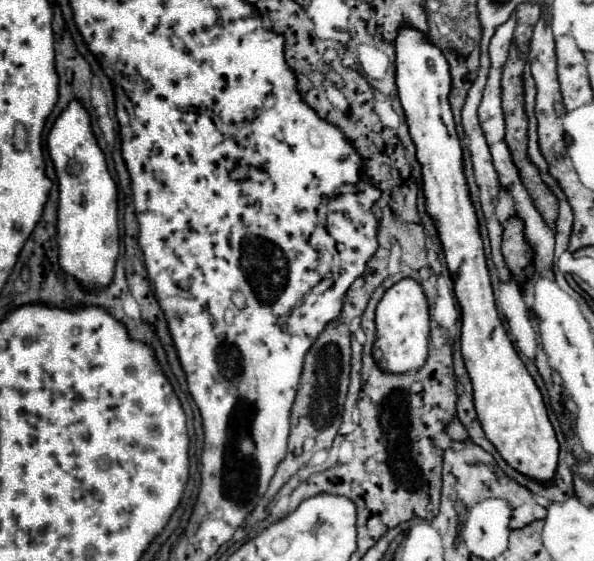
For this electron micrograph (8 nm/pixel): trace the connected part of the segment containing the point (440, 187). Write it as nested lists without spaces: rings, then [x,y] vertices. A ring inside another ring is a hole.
[[[409,26],[399,30],[395,46],[399,100],[405,110],[411,140],[417,148],[417,160],[421,164],[427,214],[439,232],[445,264],[461,306],[461,352],[473,384],[473,402],[479,422],[489,442],[497,448],[505,462],[509,462],[509,466],[521,470],[521,474],[529,474],[529,478],[541,478],[541,482],[545,482],[545,478],[553,478],[553,470],[557,468],[559,444],[547,418],[543,396],[517,356],[495,308],[477,214],[463,174],[461,146],[447,100],[451,90],[449,64],[445,62],[441,50],[437,50],[437,46],[433,46],[425,34]]]

